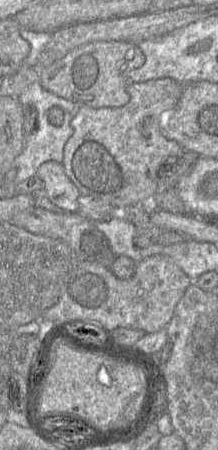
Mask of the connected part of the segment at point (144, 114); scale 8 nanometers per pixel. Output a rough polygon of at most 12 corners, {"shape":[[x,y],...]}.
{"shape":[[131,82],[122,107],[78,105],[63,166],[81,195],[149,202],[184,149],[160,119],[184,85]]}

